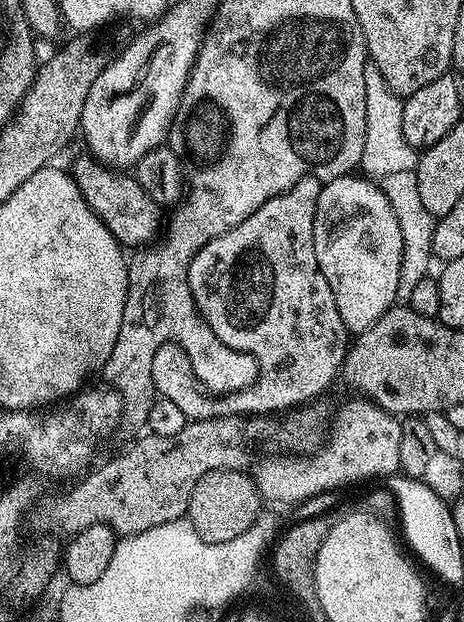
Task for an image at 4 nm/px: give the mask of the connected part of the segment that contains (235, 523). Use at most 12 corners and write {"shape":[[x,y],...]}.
{"shape":[[251,474],[198,477],[186,518],[202,541],[234,541],[261,518]]}

